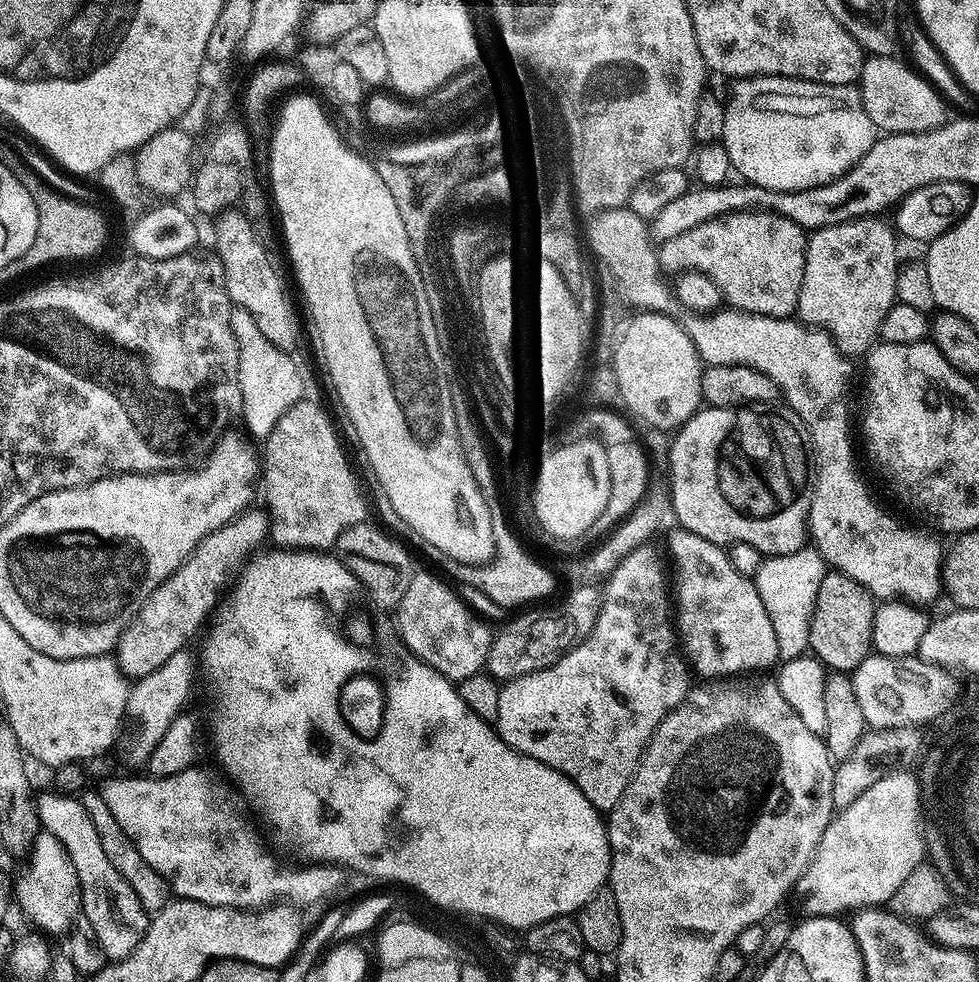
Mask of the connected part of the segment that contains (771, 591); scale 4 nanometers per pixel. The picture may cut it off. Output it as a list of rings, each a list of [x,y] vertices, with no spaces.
[[[805,546],[794,550],[794,554],[767,557],[754,578],[758,598],[766,606],[770,626],[774,626],[774,638],[778,638],[780,660],[793,660],[809,651],[810,618],[814,614],[814,602],[818,598],[818,586],[826,565],[822,554],[815,546]]]

